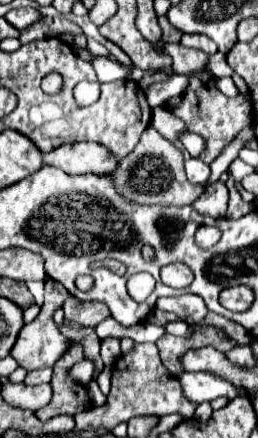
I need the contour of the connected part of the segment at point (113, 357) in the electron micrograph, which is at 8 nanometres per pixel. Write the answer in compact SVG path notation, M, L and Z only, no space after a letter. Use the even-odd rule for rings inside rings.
M107 338L101 342L101 357L105 365L113 365L121 355L120 341Z

